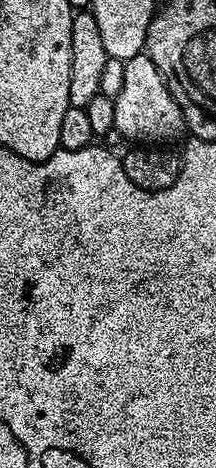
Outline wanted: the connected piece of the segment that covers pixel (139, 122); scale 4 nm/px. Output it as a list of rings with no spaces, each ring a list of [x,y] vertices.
[[[141,53],[124,63],[124,82],[120,94],[114,99],[116,104],[113,121],[116,134],[120,134],[144,146],[166,146],[185,133],[183,110],[176,104],[175,98],[160,76],[159,70],[152,64],[149,55]]]

